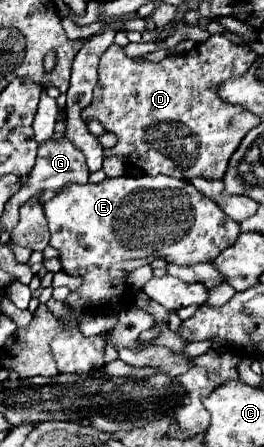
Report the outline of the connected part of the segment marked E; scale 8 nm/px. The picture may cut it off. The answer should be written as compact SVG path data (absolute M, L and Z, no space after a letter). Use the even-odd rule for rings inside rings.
M141 176L141 178L107 178L101 184L69 184L53 200L45 204L45 216L51 230L51 246L59 250L59 260L65 274L83 278L79 290L71 292L65 298L65 304L71 308L71 314L63 320L65 330L77 332L79 318L97 306L111 306L113 300L121 302L127 298L125 280L129 272L139 266L151 264L161 258L165 262L191 266L199 262L213 262L225 246L231 246L241 234L239 224L231 218L225 218L225 212L205 194L195 190L189 180L173 176Z

